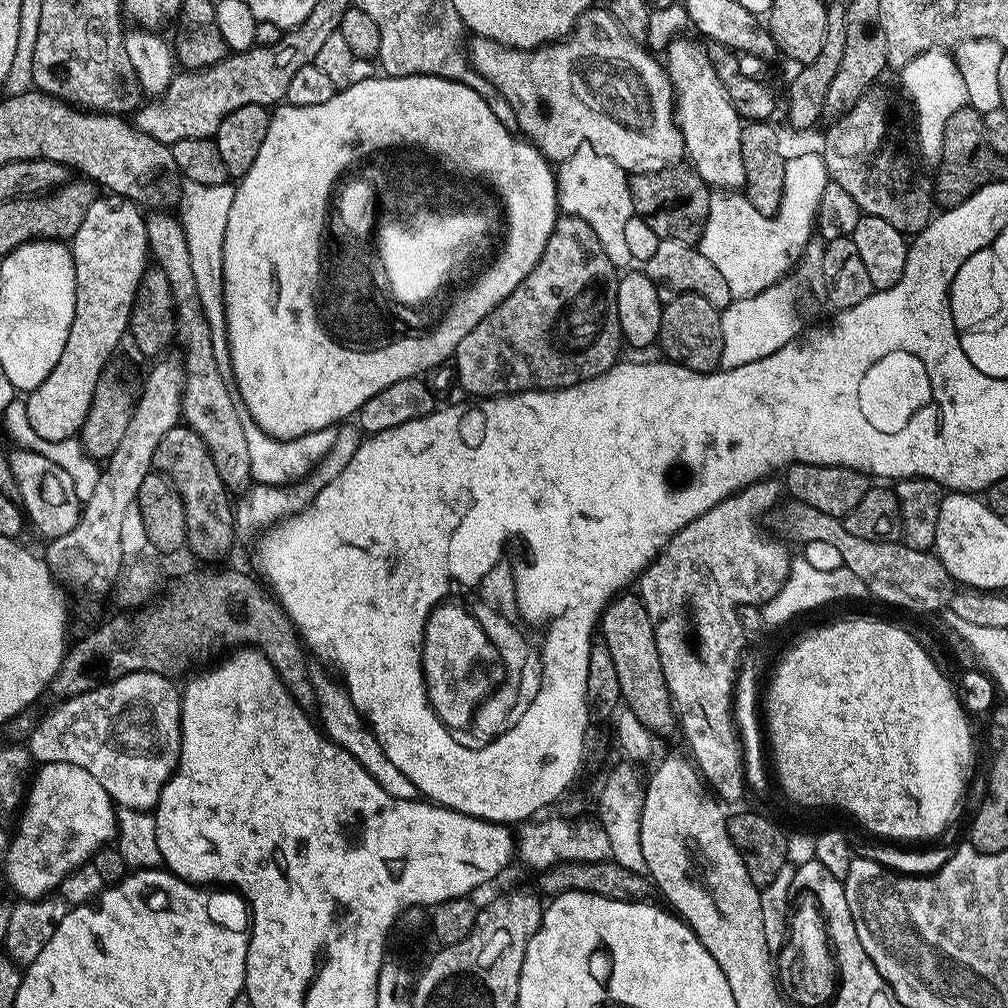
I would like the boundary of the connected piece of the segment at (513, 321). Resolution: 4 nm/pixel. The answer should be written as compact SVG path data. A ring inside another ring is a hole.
M561 215L552 234L556 238L549 240L544 259L536 265L536 271L520 283L518 295L508 296L489 316L482 318L482 322L478 322L478 326L474 326L474 330L470 330L462 342L458 342L454 353L456 379L459 387L464 387L472 398L569 388L610 371L621 359L622 333L616 305L616 265L610 262L602 242L598 242L582 218Z

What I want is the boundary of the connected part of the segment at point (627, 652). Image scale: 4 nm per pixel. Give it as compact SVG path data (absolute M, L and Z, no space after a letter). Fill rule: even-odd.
M621 594L612 597L612 600L604 607L604 613L600 615L598 632L599 635L604 635L601 636L602 643L606 646L606 650L610 650L610 658L614 658L614 670L618 674L621 701L638 716L638 721L642 722L653 734L668 732L671 728L677 727L678 721L672 707L672 696L664 685L664 675L652 630L652 620L646 614L646 606L640 601L639 595L628 595Z

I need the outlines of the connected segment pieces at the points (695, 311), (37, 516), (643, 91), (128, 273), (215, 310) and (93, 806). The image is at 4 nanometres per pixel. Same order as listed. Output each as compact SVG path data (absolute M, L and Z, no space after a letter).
M683 292L681 296L673 296L664 304L662 310L662 322L660 323L659 347L664 347L669 361L686 366L695 372L715 372L720 368L720 359L722 358L722 322L720 321L721 309L710 306L702 294L693 292Z
M12 450L8 452L8 465L12 471L12 479L14 481L15 491L20 491L18 495L19 503L22 505L23 511L26 513L27 519L37 530L44 536L56 536L62 538L74 530L74 526L80 520L83 512L83 503L80 502L78 494L75 493L74 480L70 474L62 470L60 466L50 461L42 453L29 450Z
M589 10L584 14L587 19L581 25L579 35L569 32L566 38L542 48L507 48L493 40L473 39L471 65L496 92L504 95L505 102L516 115L519 131L550 162L570 158L568 152L572 154L572 148L583 148L580 140L592 140L592 148L598 154L610 158L629 174L679 165L686 156L684 136L676 123L672 83L668 80L665 65L640 48L644 46L632 37L625 36L607 12Z
M111 194L92 203L88 217L70 241L74 270L78 273L76 313L66 338L62 358L50 370L46 382L27 393L29 424L48 440L71 440L86 422L95 386L109 367L112 344L125 339L128 319L144 269L149 267L148 221L131 200Z
M184 180L180 188L180 212L178 219L186 234L186 250L190 250L190 267L194 273L194 286L198 290L198 302L202 306L202 314L210 326L212 345L214 346L214 362L218 362L218 370L224 377L231 377L232 359L228 349L228 331L226 330L226 310L224 309L224 271L222 270L222 246L226 242L226 222L230 219L230 206L234 203L236 184L225 182L206 186L193 180Z
M70 762L40 764L31 777L8 852L2 857L4 876L15 895L39 900L55 893L75 868L89 863L100 848L113 843L117 811L111 794L90 770Z

